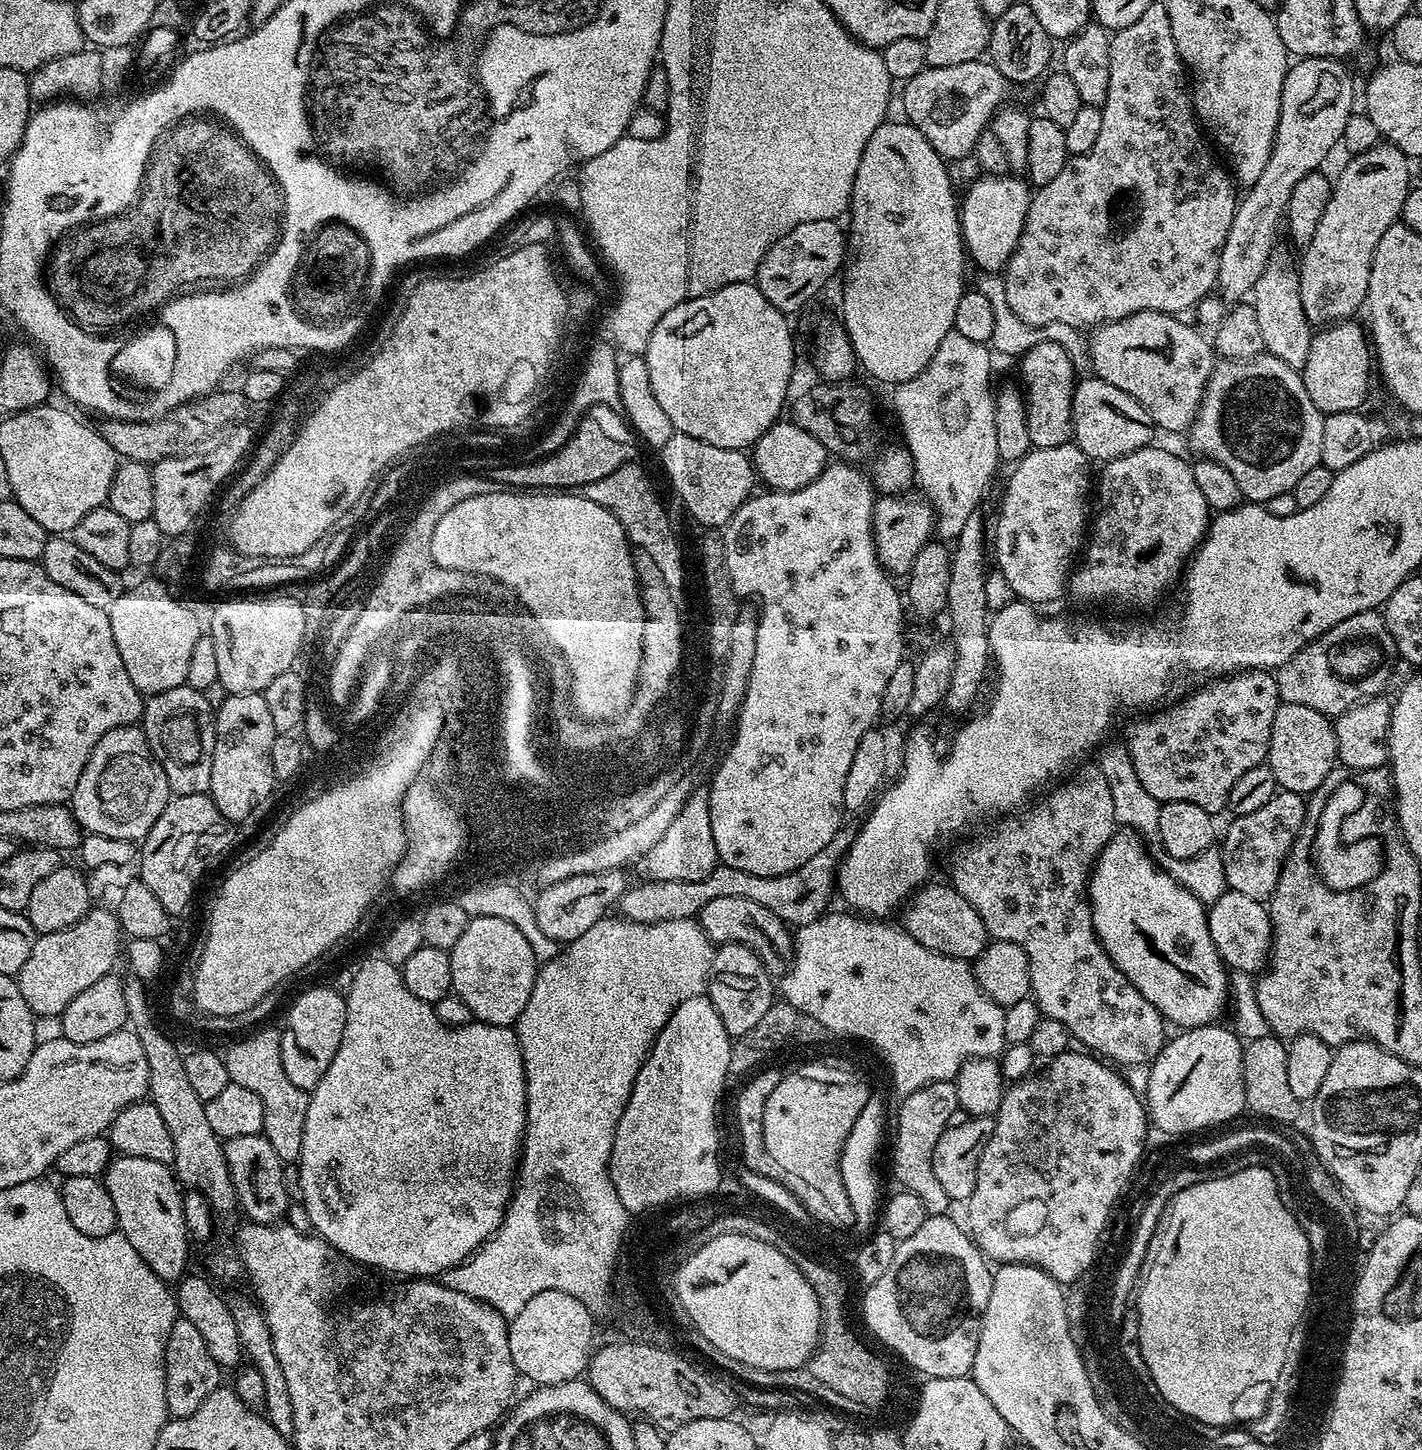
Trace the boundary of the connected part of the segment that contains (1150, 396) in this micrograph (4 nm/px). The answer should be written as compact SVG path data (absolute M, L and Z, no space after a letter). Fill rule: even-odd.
M1139 312L1109 324L1098 324L1086 340L1091 371L1096 371L1095 379L1110 382L1110 386L1130 394L1150 414L1159 431L1161 428L1164 432L1187 433L1214 367L1213 345L1196 328L1171 312Z

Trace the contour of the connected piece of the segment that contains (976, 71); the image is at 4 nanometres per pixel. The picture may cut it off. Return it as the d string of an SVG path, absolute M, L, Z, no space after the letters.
M979 58L945 68L926 67L903 88L907 123L924 135L944 161L953 162L975 153L978 138L991 125L992 115L1009 99L1010 82L991 62Z

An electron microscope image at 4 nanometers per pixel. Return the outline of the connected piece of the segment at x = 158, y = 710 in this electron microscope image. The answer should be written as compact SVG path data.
M187 686L147 697L142 717L144 736L154 758L162 766L172 796L210 793L210 770L214 766L216 714L203 692Z

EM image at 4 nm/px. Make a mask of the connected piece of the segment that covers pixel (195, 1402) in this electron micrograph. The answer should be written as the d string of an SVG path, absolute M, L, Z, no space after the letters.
M178 1318L174 1326L170 1326L170 1334L166 1338L164 1351L164 1385L166 1386L166 1406L169 1417L186 1418L210 1398L215 1388L221 1387L222 1369L214 1358L210 1358L210 1350L206 1350L206 1342L202 1334L194 1326L194 1322Z

